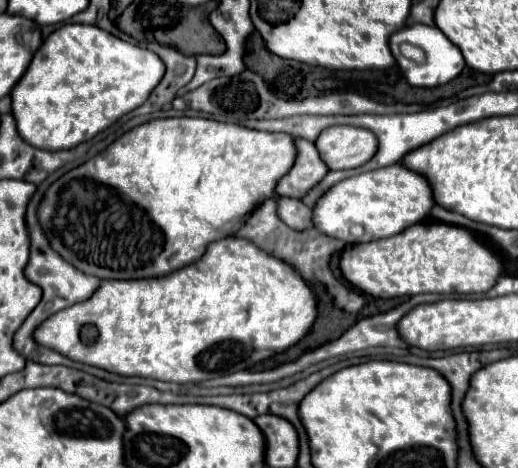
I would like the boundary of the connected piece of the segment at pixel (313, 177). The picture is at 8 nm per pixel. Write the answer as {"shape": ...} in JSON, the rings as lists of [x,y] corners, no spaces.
{"shape":[[[296,138],[296,148],[298,156],[294,168],[276,186],[276,194],[288,198],[304,198],[306,192],[312,190],[328,174],[328,166],[322,162],[312,142]]]}

